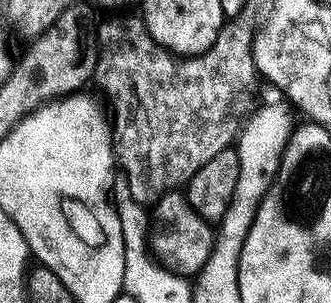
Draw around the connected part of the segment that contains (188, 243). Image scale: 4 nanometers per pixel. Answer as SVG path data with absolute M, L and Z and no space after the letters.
M172 192L166 194L159 202L156 202L149 214L149 249L152 258L165 267L172 270L174 274L184 276L198 275L199 269L207 263L209 256L213 252L216 231L212 223L206 222L204 218L189 204L186 193Z

